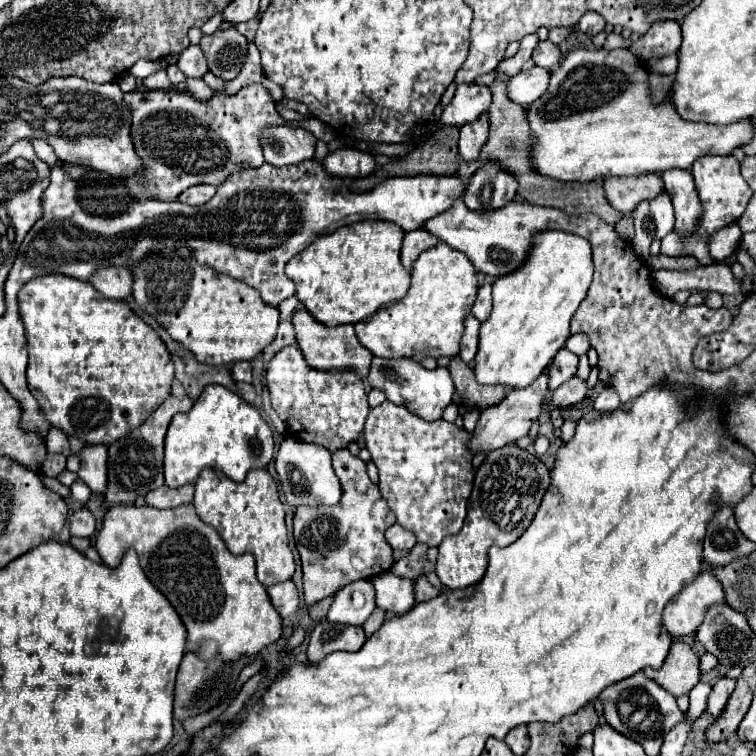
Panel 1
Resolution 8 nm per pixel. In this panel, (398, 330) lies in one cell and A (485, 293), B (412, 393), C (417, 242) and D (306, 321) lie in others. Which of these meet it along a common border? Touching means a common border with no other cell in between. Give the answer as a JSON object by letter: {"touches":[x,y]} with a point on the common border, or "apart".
{"A":{"touches":[475,297]},"B":{"touches":[397,358]},"C":{"touches":[421,253]},"D":{"touches":[361,343]}}

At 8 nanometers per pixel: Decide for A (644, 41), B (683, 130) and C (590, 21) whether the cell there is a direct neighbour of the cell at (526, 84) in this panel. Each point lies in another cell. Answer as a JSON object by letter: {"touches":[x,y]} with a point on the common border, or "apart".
{"A":"apart","B":{"touches":[543,92]},"C":"apart"}

